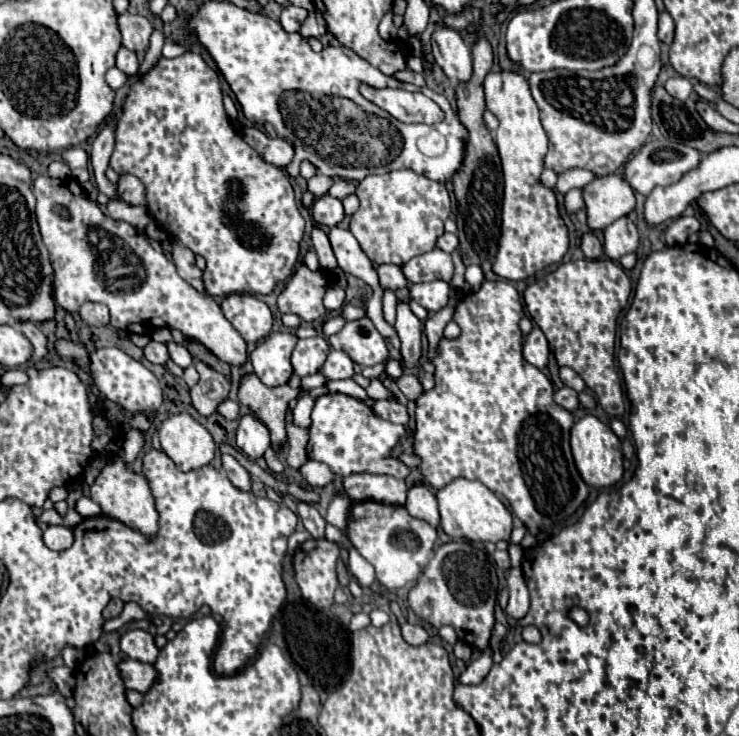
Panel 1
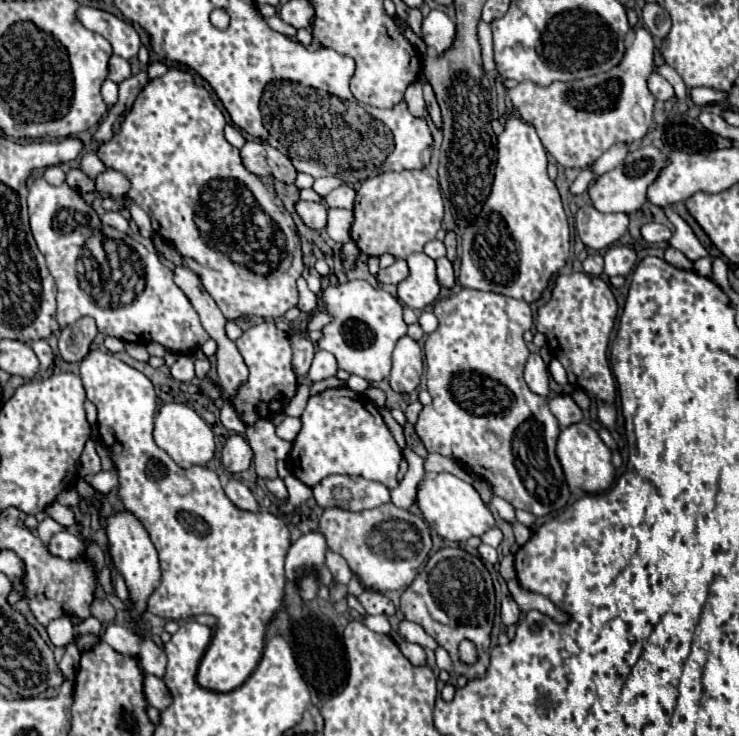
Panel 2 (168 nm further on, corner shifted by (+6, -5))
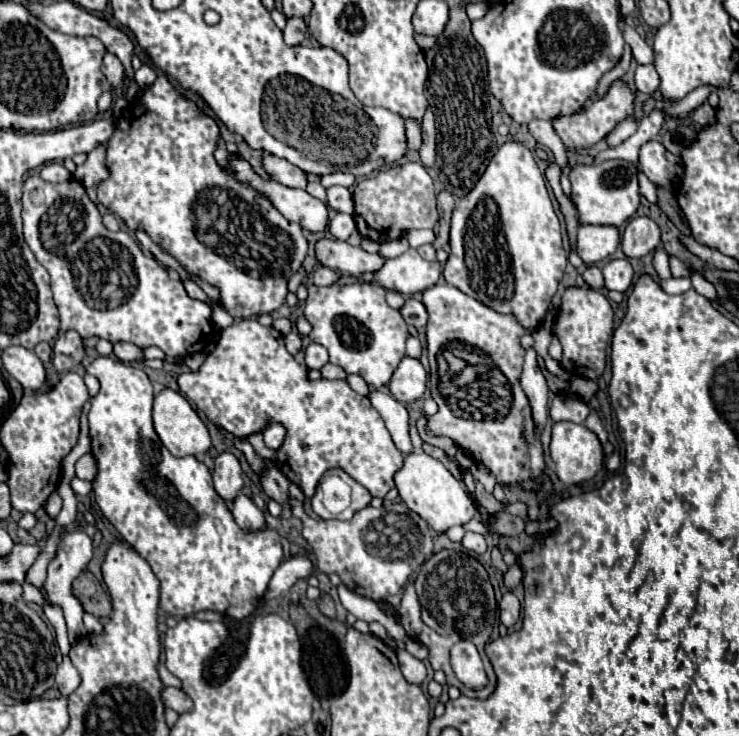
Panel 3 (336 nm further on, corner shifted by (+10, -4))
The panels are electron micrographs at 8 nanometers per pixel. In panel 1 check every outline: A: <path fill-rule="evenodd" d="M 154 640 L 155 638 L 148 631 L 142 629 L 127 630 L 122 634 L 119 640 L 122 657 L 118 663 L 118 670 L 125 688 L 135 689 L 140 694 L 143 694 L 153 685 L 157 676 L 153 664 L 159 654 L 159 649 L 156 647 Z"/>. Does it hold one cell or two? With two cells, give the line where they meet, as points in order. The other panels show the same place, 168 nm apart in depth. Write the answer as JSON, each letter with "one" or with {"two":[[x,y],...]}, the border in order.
{"A":{"two":[[122,656],[128,656],[152,664]]}}

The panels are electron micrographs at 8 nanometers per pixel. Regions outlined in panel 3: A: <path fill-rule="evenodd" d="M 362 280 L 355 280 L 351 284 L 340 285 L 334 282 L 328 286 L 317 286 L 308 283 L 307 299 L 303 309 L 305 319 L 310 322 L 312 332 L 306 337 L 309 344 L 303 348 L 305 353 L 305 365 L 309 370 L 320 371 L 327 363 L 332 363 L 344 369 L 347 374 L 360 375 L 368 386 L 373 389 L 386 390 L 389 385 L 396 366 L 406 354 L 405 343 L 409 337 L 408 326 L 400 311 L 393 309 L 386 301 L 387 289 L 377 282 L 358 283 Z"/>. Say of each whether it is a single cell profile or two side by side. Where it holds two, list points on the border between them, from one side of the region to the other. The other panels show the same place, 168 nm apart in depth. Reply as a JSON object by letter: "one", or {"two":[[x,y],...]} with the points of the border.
{"A":{"two":[[309,342],[321,344],[327,350],[329,362]]}}

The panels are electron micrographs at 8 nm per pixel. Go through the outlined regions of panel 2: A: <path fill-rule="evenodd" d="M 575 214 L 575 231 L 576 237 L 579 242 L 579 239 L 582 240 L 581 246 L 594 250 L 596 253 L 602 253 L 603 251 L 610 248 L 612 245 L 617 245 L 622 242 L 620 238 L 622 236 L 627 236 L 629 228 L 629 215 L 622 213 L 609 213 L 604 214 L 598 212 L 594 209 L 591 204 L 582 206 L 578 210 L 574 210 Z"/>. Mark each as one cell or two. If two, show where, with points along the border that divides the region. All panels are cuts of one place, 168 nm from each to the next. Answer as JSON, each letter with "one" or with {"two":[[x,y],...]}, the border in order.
{"A":"one"}

